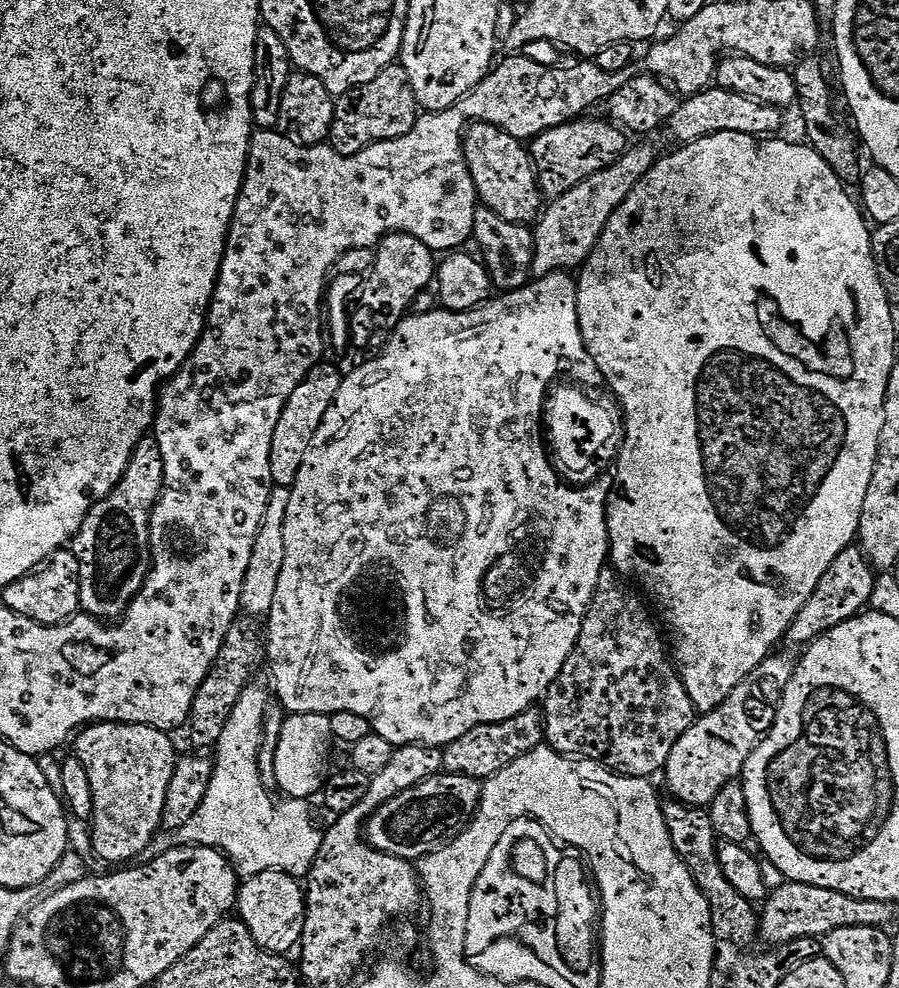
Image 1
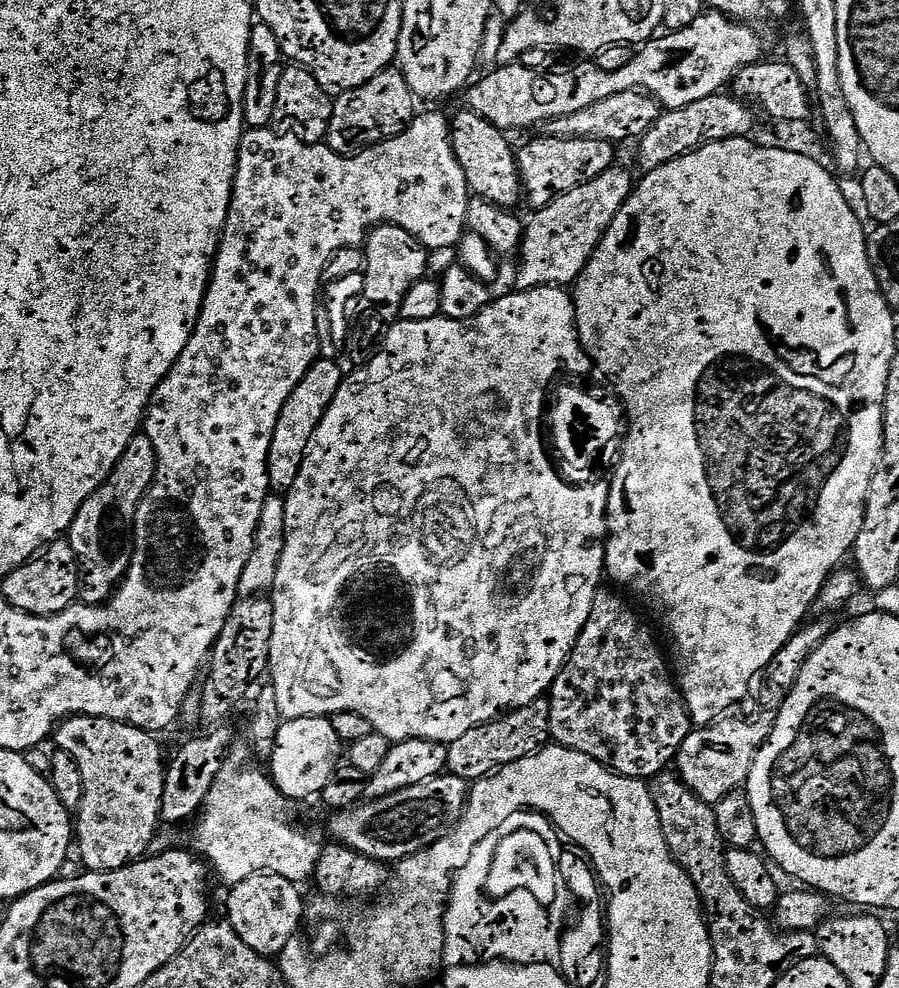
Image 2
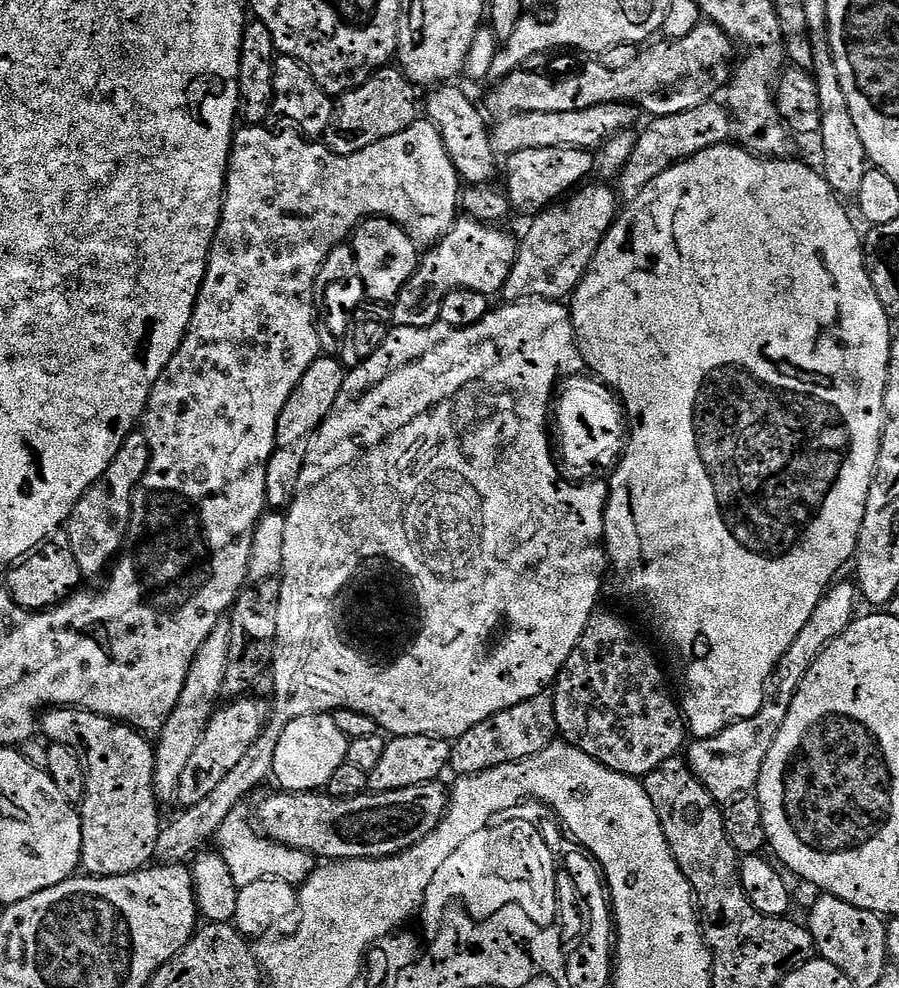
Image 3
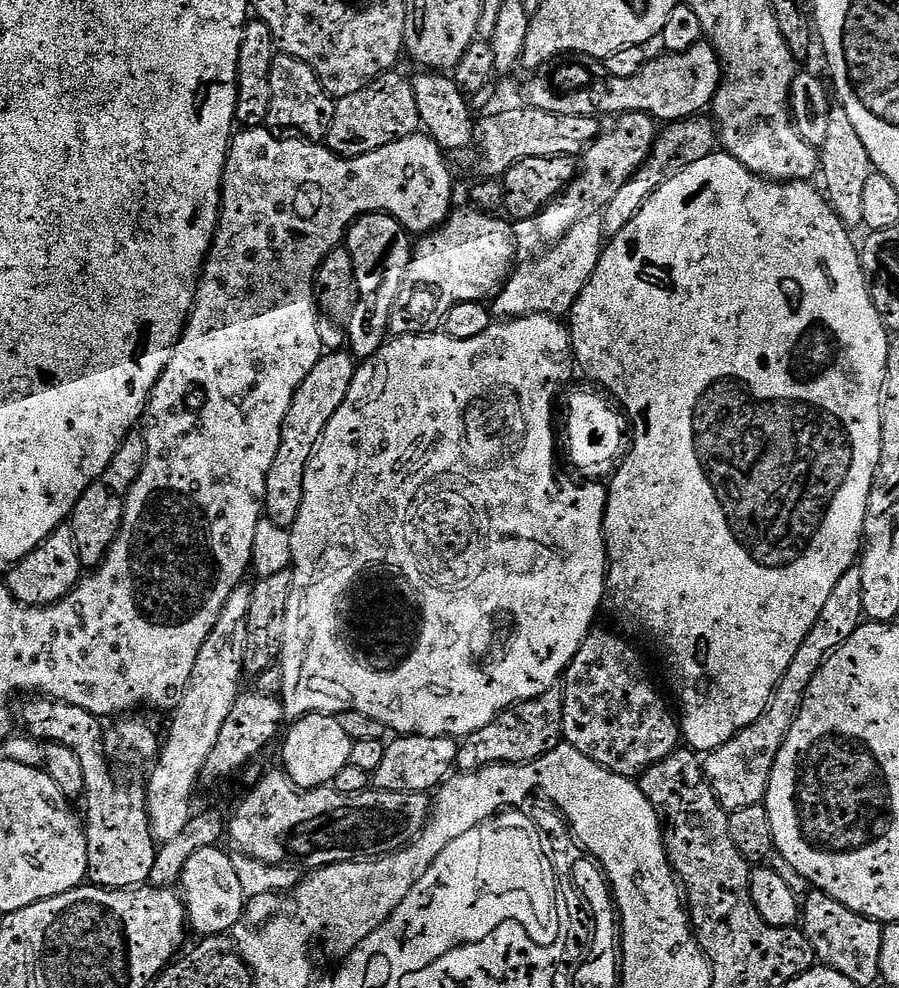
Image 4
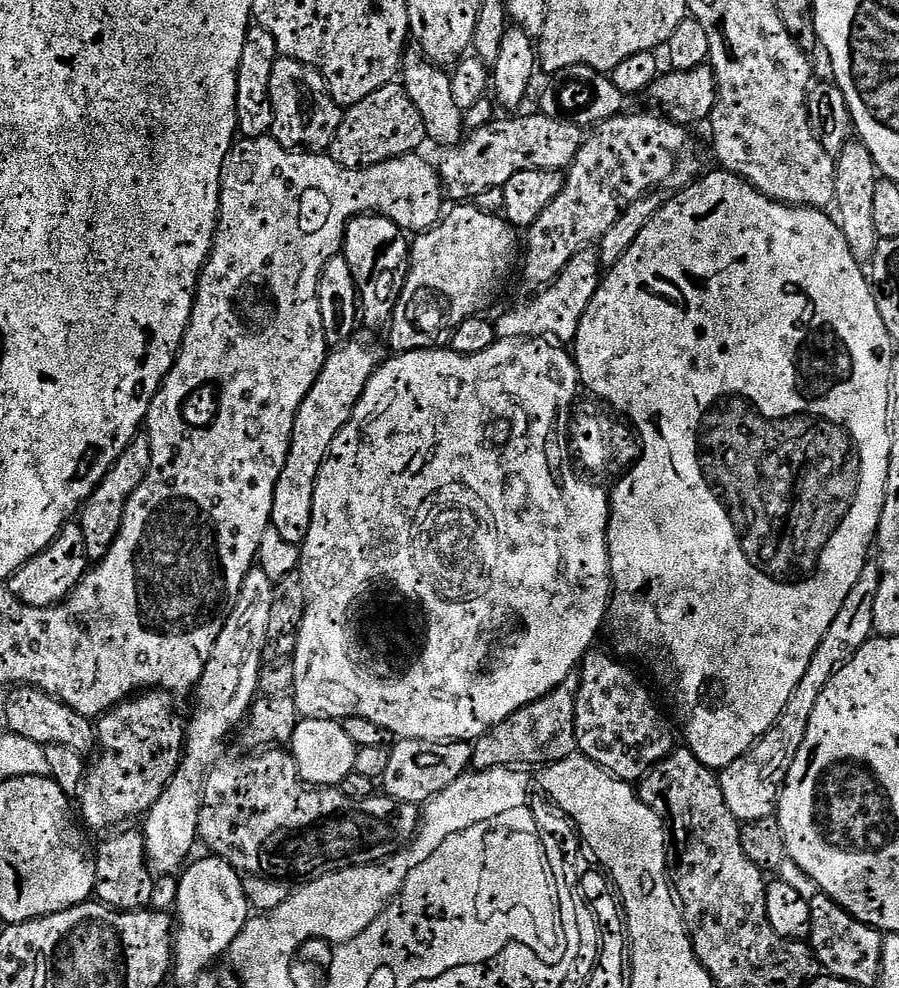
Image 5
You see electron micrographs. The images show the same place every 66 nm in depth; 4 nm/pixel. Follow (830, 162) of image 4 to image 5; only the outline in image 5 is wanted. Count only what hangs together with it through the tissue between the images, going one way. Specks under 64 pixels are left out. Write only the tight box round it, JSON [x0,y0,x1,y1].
[832,140,881,286]

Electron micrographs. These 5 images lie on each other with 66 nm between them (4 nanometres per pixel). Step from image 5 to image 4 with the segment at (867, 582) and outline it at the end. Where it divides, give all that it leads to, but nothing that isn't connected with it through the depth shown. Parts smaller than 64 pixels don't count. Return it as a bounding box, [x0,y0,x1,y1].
[702,566,864,812]

